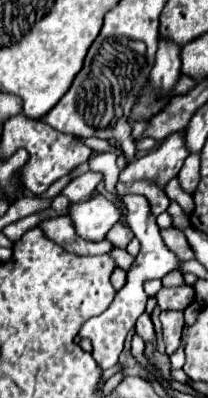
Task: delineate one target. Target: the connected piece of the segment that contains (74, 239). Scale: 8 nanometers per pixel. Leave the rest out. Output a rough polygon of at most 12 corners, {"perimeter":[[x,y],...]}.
{"perimeter":[[68,216],[42,220],[40,230],[78,256],[106,254],[108,240],[86,242]]}

